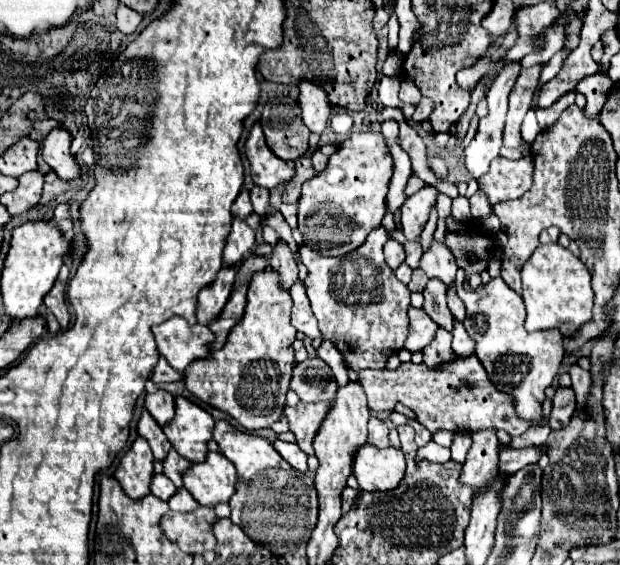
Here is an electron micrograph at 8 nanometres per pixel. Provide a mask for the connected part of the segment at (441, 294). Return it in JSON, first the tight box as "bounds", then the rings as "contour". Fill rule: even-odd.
{"bounds":[423,280,453,332],"contour":[[[429,280],[427,288],[423,290],[425,304],[423,310],[429,314],[429,318],[439,324],[439,328],[445,328],[447,332],[453,330],[453,316],[447,308],[447,290],[443,290],[441,282]]]}

